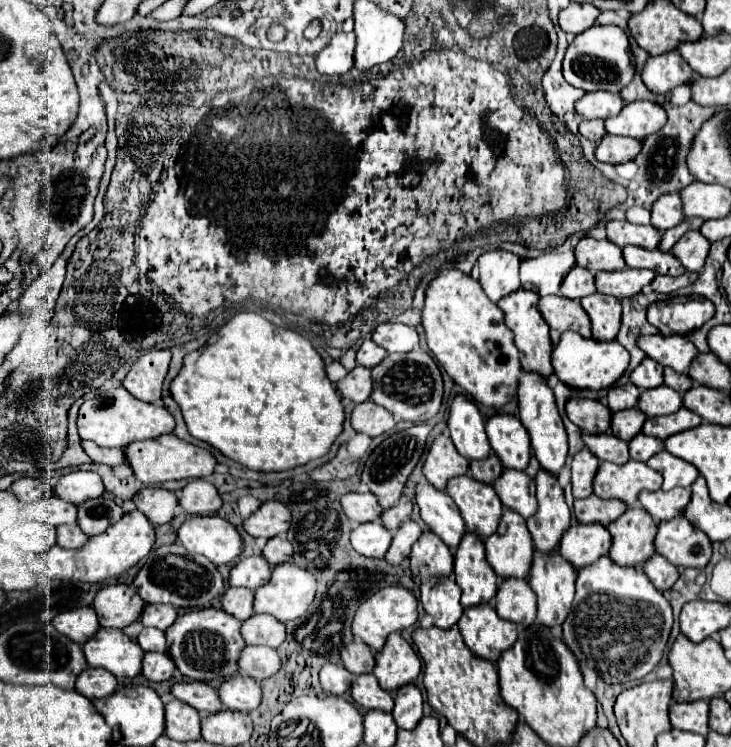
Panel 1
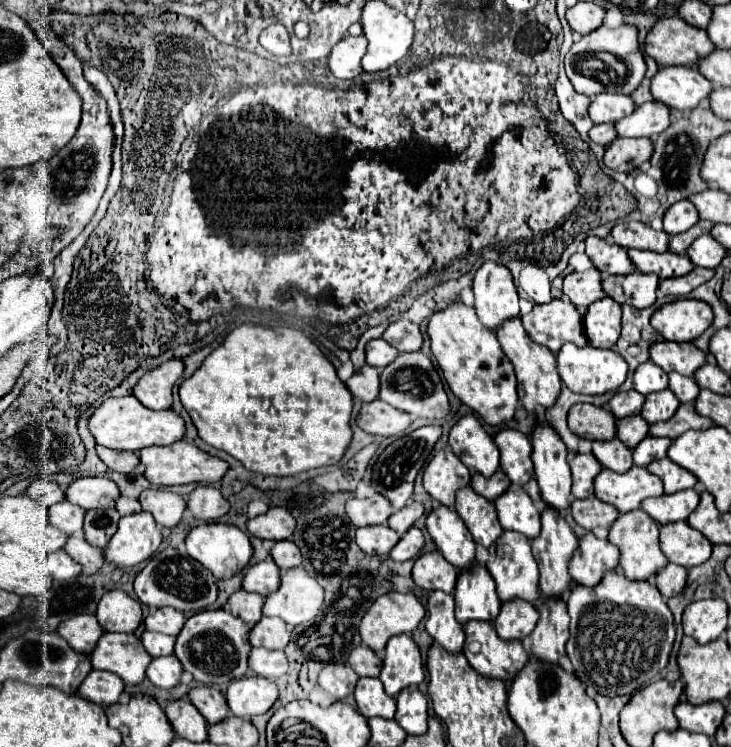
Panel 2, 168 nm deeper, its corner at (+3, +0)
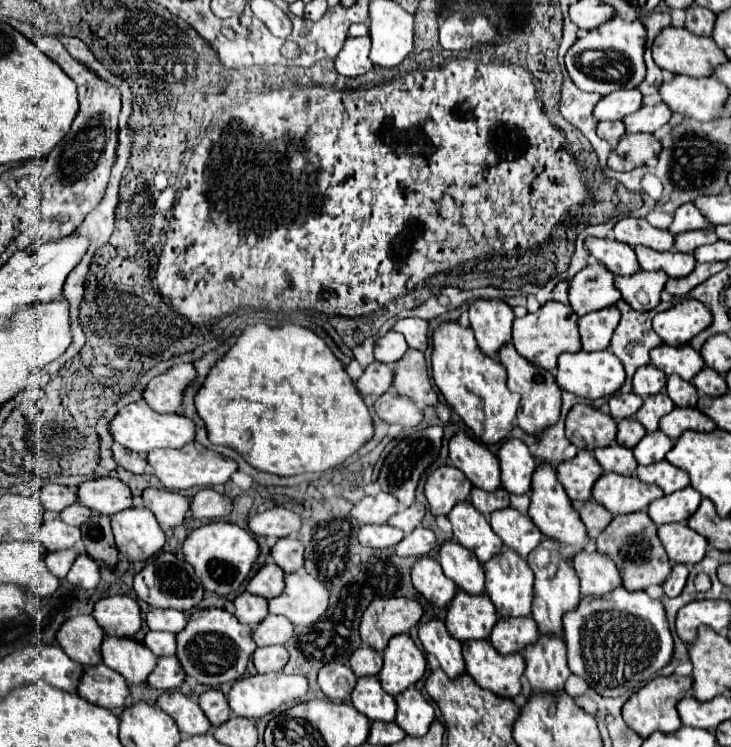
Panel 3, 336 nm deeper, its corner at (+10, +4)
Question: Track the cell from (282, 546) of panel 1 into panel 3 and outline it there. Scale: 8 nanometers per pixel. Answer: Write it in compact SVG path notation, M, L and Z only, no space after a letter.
M284 537L272 547L272 557L284 569L284 573L294 573L304 565L304 547L298 539Z

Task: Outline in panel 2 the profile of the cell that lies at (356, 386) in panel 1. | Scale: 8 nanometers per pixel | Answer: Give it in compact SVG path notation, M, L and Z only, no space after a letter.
M371 365L361 367L347 381L347 387L355 397L361 397L365 403L377 399L377 395L379 395L379 369L371 367Z

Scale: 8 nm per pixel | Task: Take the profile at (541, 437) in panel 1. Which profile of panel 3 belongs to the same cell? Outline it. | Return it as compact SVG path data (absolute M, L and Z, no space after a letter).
M538 463L536 471L532 475L532 495L530 495L528 515L544 535L558 539L564 545L562 547L564 557L572 559L578 551L582 551L586 547L586 543L588 543L586 527L582 525L578 513L572 509L566 491L562 491L562 483L558 483L558 473L554 467L550 467L550 463Z

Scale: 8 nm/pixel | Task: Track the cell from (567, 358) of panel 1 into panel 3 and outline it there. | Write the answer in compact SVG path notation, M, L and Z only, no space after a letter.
M576 351L576 353L562 353L558 357L558 375L556 381L562 389L586 397L586 399L598 399L598 397L610 397L614 395L622 383L624 383L624 367L618 361L616 355L610 351Z

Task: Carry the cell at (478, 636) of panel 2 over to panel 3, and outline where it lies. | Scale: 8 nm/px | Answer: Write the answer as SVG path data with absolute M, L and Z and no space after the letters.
M474 639L470 643L462 645L462 653L464 653L464 661L466 661L466 673L474 677L474 681L496 693L502 697L516 697L520 693L520 677L524 673L524 659L522 655L498 655L498 651L494 651L494 645L488 639Z

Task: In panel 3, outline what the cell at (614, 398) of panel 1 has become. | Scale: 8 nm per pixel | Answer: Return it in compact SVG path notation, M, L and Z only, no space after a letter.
M616 393L610 397L608 405L610 405L610 415L616 419L616 421L622 421L626 417L632 417L640 405L642 405L642 397L634 395L634 393L628 393L628 395L622 395L622 393Z

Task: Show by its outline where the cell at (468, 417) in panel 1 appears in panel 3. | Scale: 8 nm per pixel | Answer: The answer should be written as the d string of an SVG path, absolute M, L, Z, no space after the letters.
M458 431L448 443L452 465L458 467L472 485L494 491L500 487L500 467L498 459L488 447L478 443L478 439L470 437L466 431Z

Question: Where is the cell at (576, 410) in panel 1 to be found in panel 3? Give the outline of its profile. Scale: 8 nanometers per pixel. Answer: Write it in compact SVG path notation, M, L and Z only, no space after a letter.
M574 405L566 415L566 437L580 449L606 447L616 439L616 421L590 405Z

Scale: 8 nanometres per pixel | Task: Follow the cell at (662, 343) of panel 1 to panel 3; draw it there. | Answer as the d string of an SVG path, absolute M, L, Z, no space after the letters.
M660 345L650 351L652 365L662 369L666 375L680 375L686 381L692 381L692 377L704 367L704 359L698 351L694 351L690 345Z

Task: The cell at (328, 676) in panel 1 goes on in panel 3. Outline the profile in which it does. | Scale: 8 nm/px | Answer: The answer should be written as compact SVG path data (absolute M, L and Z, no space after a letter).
M328 663L318 673L318 685L332 701L348 699L356 685L356 679L358 677L352 673L352 669L342 663Z

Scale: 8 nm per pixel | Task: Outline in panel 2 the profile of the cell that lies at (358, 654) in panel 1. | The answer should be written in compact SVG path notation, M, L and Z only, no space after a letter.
M359 645L351 651L347 665L359 675L359 677L377 677L381 673L383 661L377 657L375 651L371 651L365 645Z

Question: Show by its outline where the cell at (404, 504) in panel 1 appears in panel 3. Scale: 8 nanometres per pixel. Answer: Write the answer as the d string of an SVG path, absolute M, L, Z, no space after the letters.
M414 501L408 509L400 509L398 515L392 515L388 519L388 525L396 527L396 529L400 529L400 531L404 531L408 535L412 529L416 529L420 525L420 521L424 517L424 511L426 511L424 505L418 503L418 501Z

